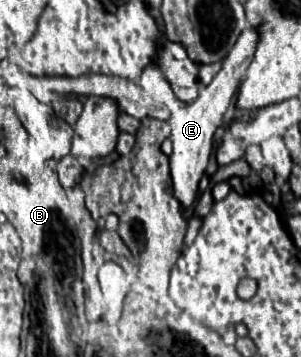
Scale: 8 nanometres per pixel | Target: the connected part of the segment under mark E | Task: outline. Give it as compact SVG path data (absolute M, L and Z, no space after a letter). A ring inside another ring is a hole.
M245 30L237 44L233 46L231 54L223 60L223 68L221 72L213 78L213 82L205 88L201 88L200 83L195 84L195 100L189 100L187 106L179 108L177 112L173 112L169 126L171 126L171 142L173 142L173 152L171 152L171 182L173 182L173 196L179 200L181 210L187 210L199 192L199 182L205 174L207 162L209 162L209 154L211 154L211 146L213 146L213 134L217 130L217 126L223 124L223 116L239 88L241 76L245 74L247 66L251 64L251 58L255 54L255 42L257 42L257 34L255 30Z

